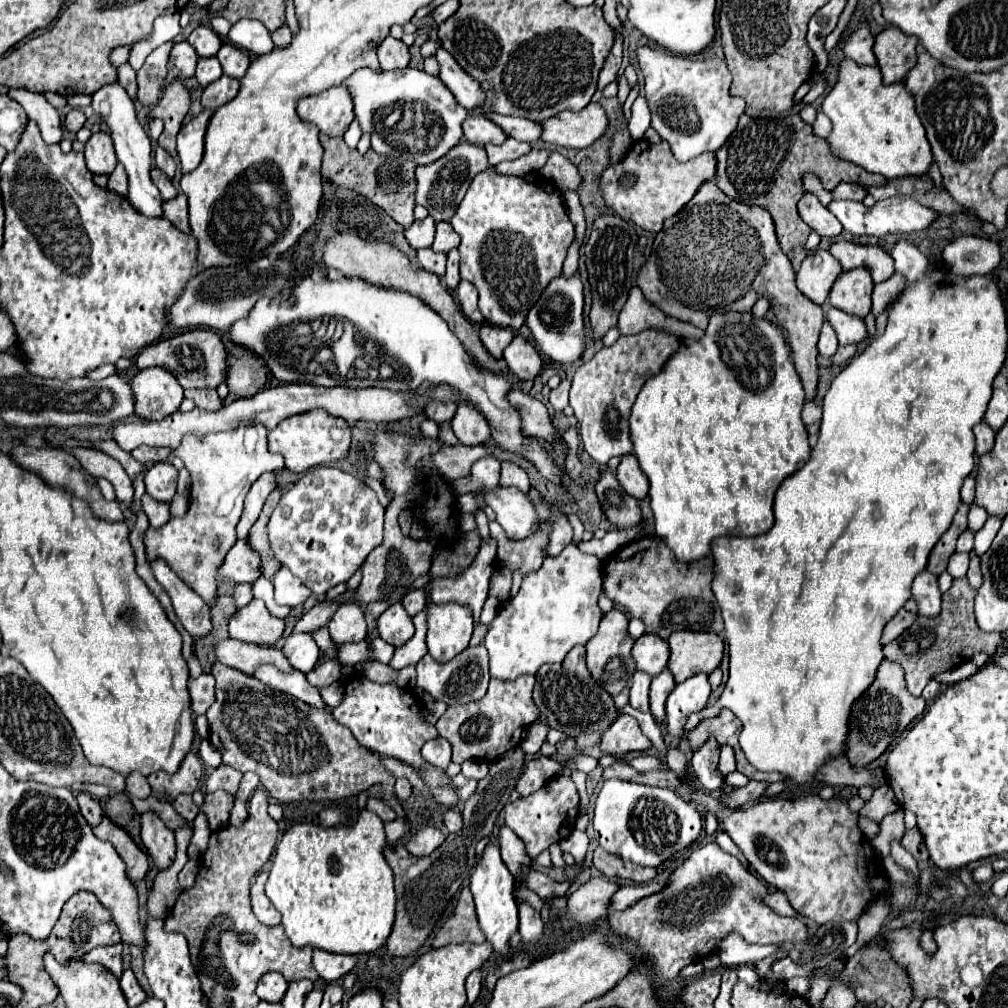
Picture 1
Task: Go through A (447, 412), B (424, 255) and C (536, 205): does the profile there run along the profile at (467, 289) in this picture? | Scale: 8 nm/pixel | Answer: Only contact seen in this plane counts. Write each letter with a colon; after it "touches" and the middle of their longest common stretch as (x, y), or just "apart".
A: apart
B: apart
C: touches (478, 297)

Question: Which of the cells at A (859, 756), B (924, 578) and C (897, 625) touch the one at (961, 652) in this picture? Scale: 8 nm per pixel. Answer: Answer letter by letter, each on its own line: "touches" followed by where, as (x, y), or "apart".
A: touches (904, 676)
B: touches (937, 615)
C: touches (901, 633)

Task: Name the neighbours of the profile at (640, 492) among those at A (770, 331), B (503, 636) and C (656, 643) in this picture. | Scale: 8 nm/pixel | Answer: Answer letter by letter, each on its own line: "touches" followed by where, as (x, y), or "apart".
A: touches (643, 472)
B: apart
C: apart

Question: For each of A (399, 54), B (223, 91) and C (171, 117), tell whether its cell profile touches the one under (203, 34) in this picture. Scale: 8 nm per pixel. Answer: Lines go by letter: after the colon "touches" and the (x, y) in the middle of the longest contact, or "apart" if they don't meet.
A: apart
B: apart
C: apart

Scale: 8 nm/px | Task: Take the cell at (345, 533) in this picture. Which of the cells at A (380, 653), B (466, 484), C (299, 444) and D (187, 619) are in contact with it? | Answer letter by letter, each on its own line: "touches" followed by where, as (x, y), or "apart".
A: apart
B: apart
C: touches (315, 467)
D: apart

